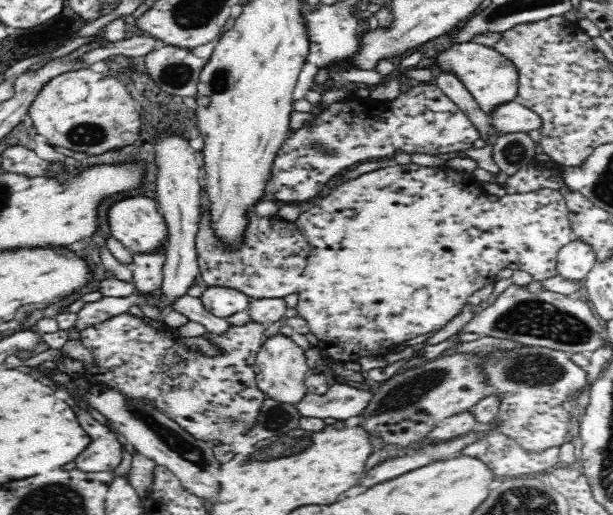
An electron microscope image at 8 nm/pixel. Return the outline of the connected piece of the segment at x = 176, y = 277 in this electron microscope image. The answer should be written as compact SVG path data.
M166 131L157 137L154 144L155 160L158 166L156 176L156 196L160 213L165 218L168 227L168 244L165 245L165 262L160 300L156 306L160 310L173 305L173 302L187 293L200 276L196 240L201 222L200 206L200 166L196 162L196 150L189 141L180 134L168 134Z

